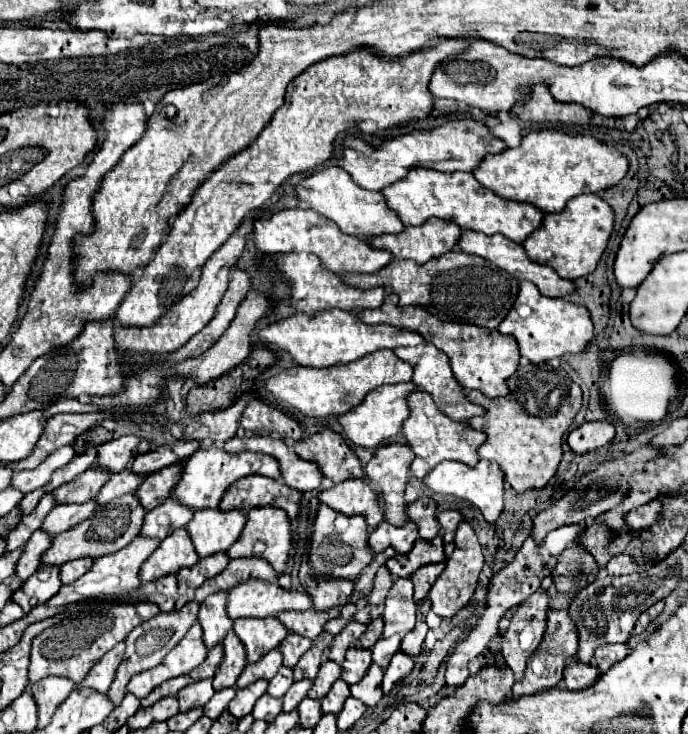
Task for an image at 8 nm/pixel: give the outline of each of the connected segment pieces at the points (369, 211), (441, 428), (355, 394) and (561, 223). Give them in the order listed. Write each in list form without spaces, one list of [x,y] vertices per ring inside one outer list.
[[[328,167],[328,169],[322,169],[322,171],[302,179],[296,193],[298,193],[298,199],[302,203],[306,203],[306,207],[312,207],[320,215],[334,221],[348,235],[378,237],[378,235],[386,235],[386,233],[400,233],[404,229],[398,213],[394,213],[388,207],[386,197],[382,193],[360,189],[360,185],[356,185],[352,181],[350,173],[340,167]]]
[[[426,391],[412,393],[408,397],[408,403],[410,403],[410,417],[408,421],[404,421],[402,433],[408,445],[412,447],[412,451],[416,453],[412,467],[410,467],[412,475],[416,475],[418,479],[424,479],[442,461],[460,461],[470,467],[474,467],[480,461],[478,447],[486,441],[482,431],[472,429],[466,421],[460,423],[460,421],[452,421],[450,417],[446,417],[434,403],[432,395],[428,395]]]
[[[376,351],[360,361],[348,363],[348,365],[334,365],[328,369],[304,369],[304,367],[292,367],[282,371],[280,375],[272,377],[266,383],[266,389],[280,401],[284,401],[290,407],[296,407],[308,417],[330,417],[330,415],[342,415],[360,405],[364,397],[386,383],[404,383],[412,379],[412,367],[406,361],[400,361],[394,351]]]
[[[580,195],[572,197],[572,201],[568,201],[562,213],[548,213],[544,217],[542,229],[532,233],[532,237],[524,241],[524,249],[534,263],[550,265],[562,279],[572,281],[590,275],[596,269],[608,245],[612,229],[614,209],[600,195]]]

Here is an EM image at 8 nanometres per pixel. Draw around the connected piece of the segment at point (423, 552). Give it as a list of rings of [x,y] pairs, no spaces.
[[[436,535],[432,541],[418,539],[414,545],[414,571],[428,563],[442,563],[446,559],[444,555],[444,541],[440,535]]]

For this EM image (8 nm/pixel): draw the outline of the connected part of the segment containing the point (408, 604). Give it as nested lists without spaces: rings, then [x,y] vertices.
[[[396,579],[386,597],[386,607],[382,613],[384,637],[390,637],[394,633],[406,635],[412,631],[416,623],[416,609],[418,605],[412,599],[412,581]]]

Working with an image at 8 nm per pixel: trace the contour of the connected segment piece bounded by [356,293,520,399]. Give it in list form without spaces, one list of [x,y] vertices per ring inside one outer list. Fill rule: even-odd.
[[[388,293],[384,303],[378,309],[366,309],[356,313],[364,323],[376,325],[376,323],[388,323],[394,327],[404,327],[420,333],[424,341],[432,343],[434,347],[442,349],[450,357],[452,371],[458,379],[458,383],[466,389],[478,389],[486,397],[502,397],[508,393],[508,377],[518,371],[520,367],[520,349],[512,335],[502,335],[500,331],[490,331],[478,325],[466,325],[466,323],[452,323],[452,321],[440,321],[436,315],[428,313],[422,307],[400,307],[394,293]]]

